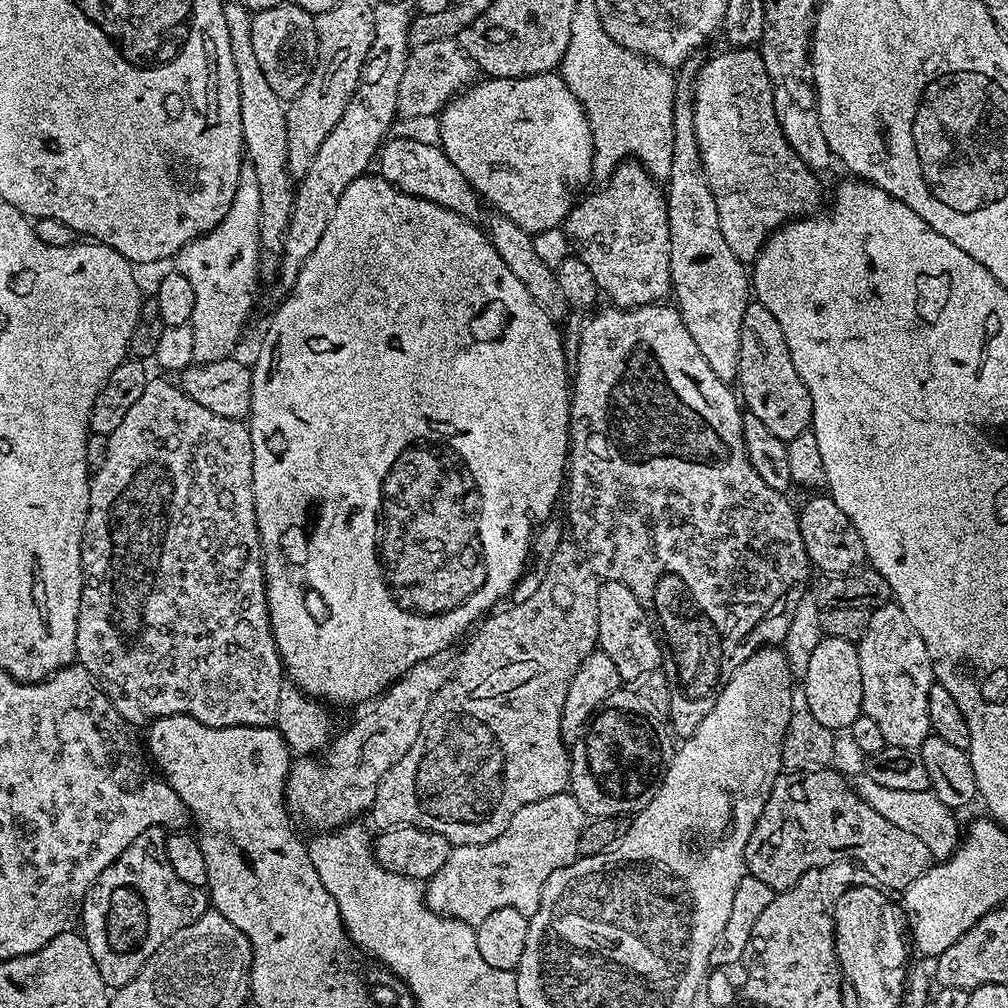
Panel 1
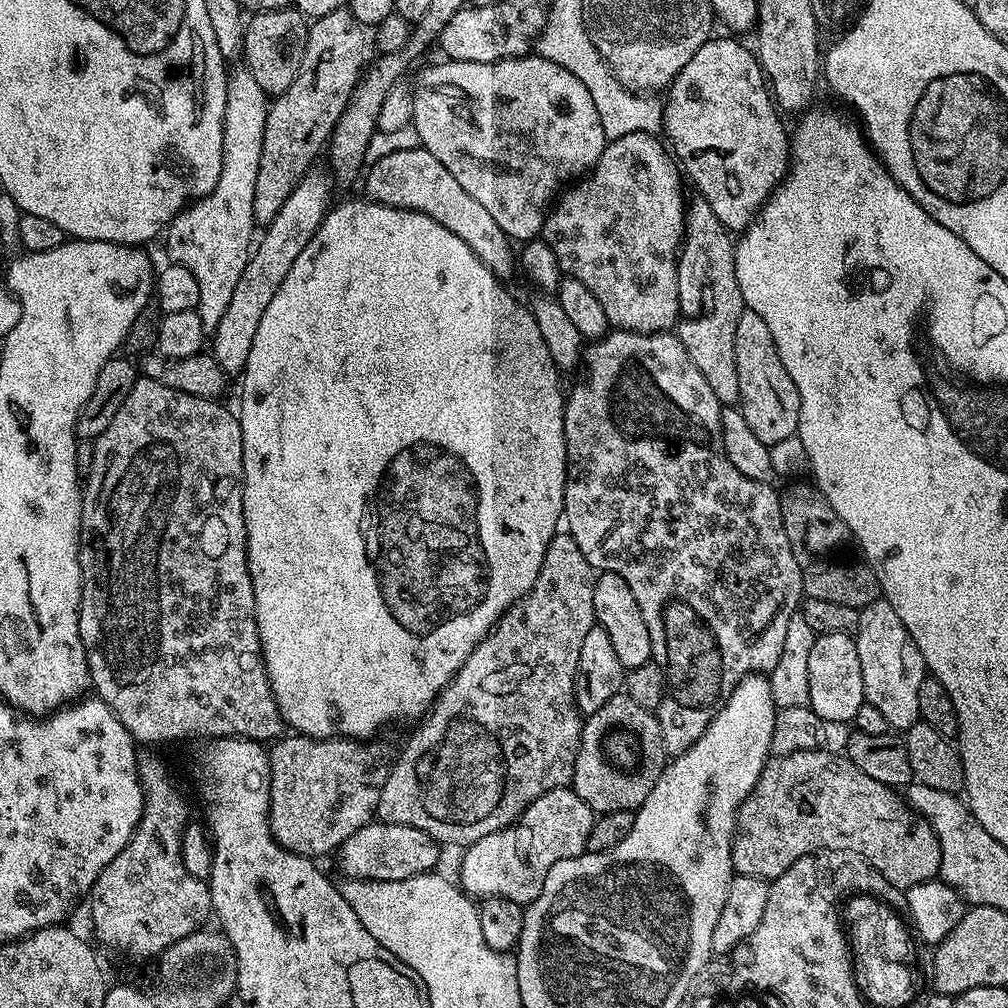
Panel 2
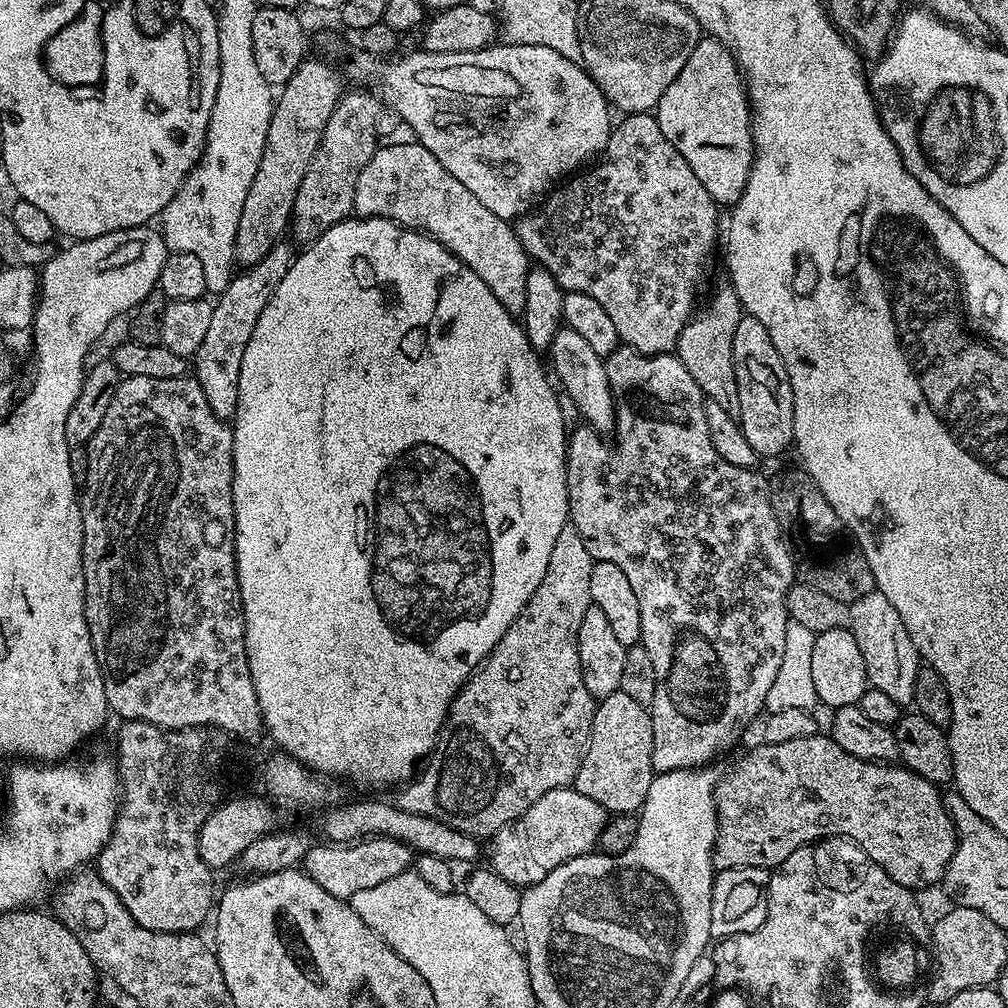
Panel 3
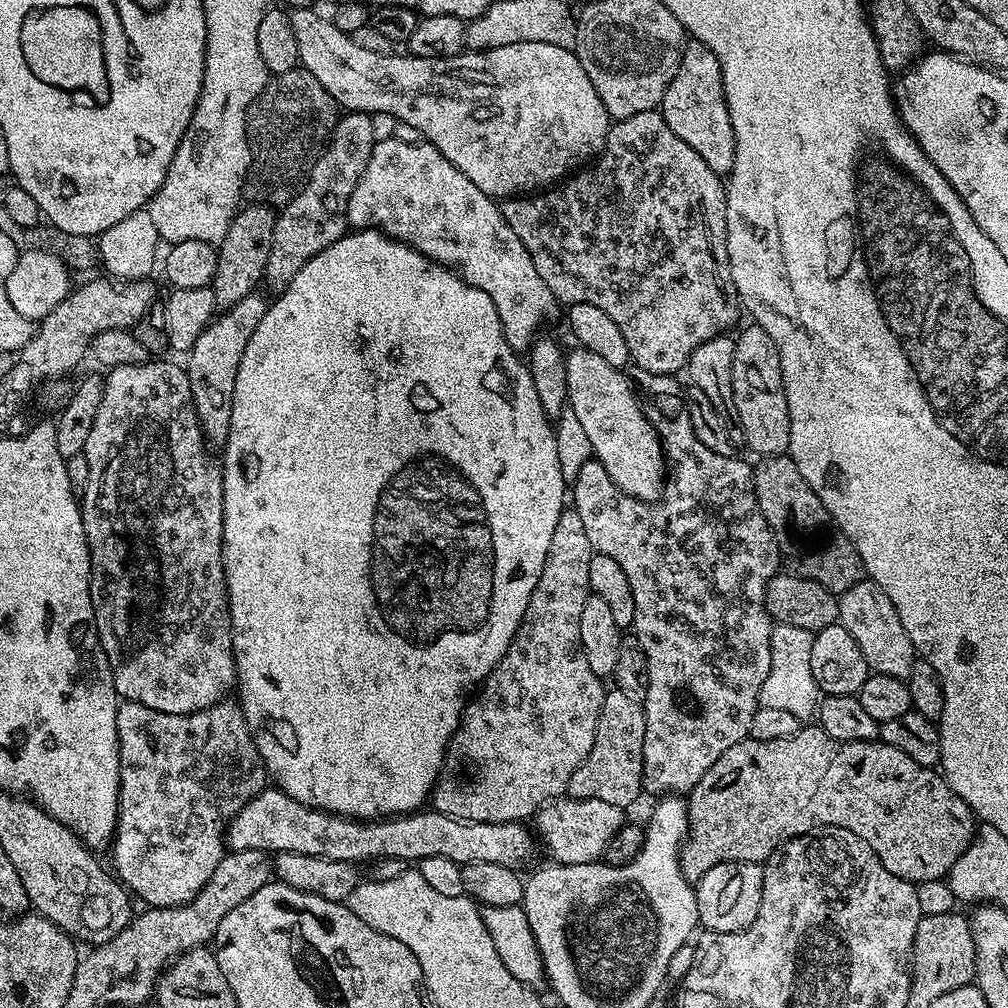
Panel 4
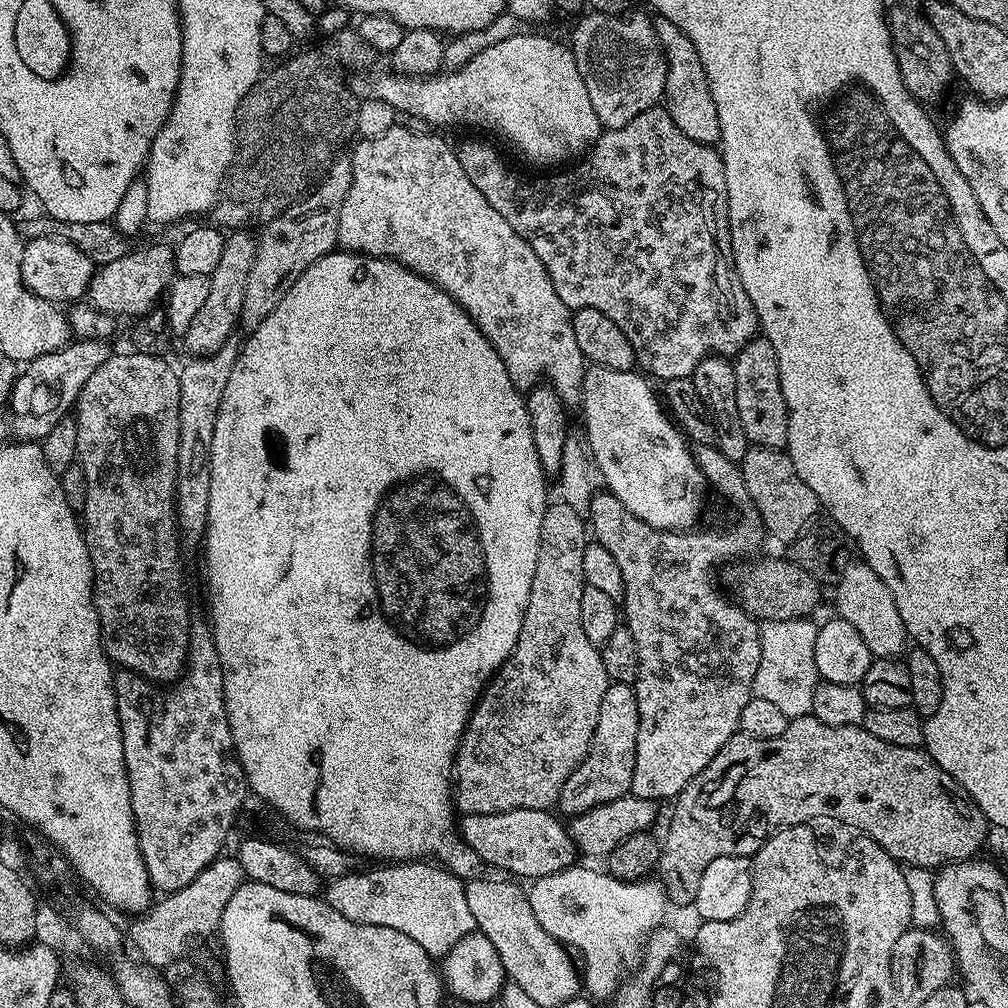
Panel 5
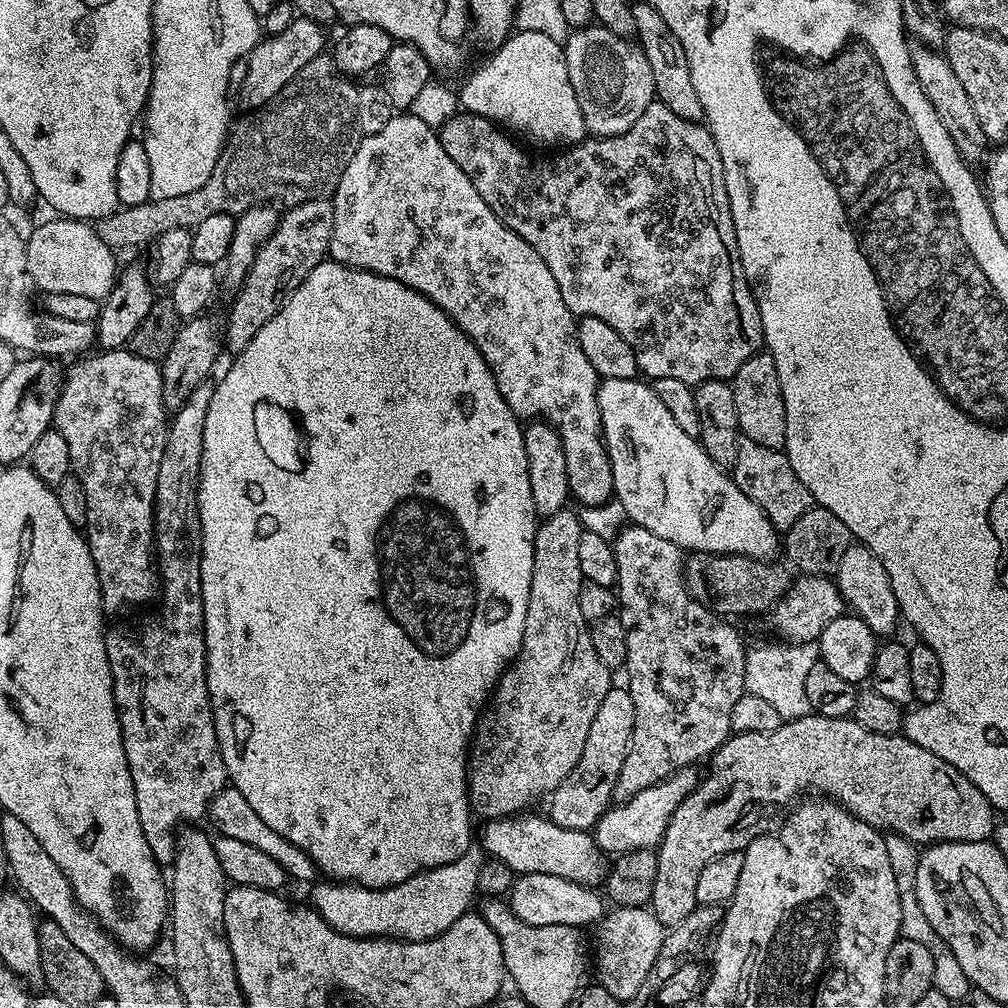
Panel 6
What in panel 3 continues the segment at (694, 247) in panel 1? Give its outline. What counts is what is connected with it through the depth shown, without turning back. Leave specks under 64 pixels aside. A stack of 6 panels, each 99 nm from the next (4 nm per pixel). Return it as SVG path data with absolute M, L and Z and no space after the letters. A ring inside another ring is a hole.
M731 286L720 288L712 296L705 312L697 311L682 330L674 349L680 357L682 366L690 370L690 378L698 382L707 399L723 406L730 418L739 420L738 382L734 374L734 330L738 330L738 322L742 315L740 300Z

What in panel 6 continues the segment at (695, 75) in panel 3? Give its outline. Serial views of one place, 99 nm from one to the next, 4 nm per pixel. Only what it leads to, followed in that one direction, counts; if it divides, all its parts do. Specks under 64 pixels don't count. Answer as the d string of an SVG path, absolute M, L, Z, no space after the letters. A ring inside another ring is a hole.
M646 2L632 4L636 19L635 39L640 49L646 54L646 62L650 62L650 71L654 74L654 90L656 100L665 104L678 118L686 118L697 122L704 120L702 102L698 102L698 94L694 90L694 82L690 79L690 62L686 62L686 50L682 50L682 42L674 35L674 30L666 26L662 14L654 10Z

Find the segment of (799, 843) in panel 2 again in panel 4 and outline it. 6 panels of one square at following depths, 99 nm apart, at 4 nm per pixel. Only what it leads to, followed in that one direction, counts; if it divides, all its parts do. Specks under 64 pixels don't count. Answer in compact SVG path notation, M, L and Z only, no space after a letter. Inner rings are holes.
M802 726L790 738L749 738L730 746L687 793L686 803L688 837L680 846L680 865L693 886L710 866L722 862L763 864L788 840L830 828L845 828L858 834L878 854L882 866L898 878L914 885L942 880L954 862L962 858L978 827L970 806L952 792L936 768L914 762L902 750L894 750L894 746L882 744L879 739L842 742L830 738L818 726Z

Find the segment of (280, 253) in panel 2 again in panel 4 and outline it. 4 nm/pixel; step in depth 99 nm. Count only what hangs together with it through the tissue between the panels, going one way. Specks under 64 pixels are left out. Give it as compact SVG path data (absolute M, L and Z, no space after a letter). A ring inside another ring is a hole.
M259 291L251 292L234 306L223 309L208 328L198 334L198 342L194 342L186 354L186 371L190 378L194 410L200 429L204 431L207 447L212 450L223 449L230 434L230 410L234 402L234 378L238 378L238 362L242 362L242 350L246 350L246 342L250 342L254 330L258 330L258 322L262 322L269 306L269 301L263 300L260 295Z

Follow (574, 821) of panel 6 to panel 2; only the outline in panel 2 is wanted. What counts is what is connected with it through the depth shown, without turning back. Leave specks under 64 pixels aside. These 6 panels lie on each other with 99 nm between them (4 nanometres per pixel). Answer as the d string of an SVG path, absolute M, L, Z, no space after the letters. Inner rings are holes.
M627 694L610 698L602 710L594 710L583 721L580 730L580 749L576 755L576 765L572 775L571 789L590 806L593 813L603 814L626 810L632 812L646 802L650 790L654 790L654 782L664 773L666 753L662 742L662 730L656 720L656 713L651 708L638 706Z

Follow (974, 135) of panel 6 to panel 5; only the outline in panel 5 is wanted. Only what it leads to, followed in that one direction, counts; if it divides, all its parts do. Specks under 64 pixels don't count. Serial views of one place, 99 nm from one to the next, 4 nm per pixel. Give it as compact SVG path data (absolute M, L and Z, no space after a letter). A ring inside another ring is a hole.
M903 6L889 9L887 13L888 29L891 32L892 49L898 62L899 73L903 84L913 99L921 102L938 99L946 90L950 80L954 78L949 51L938 36L938 32L930 26L927 17L917 11Z

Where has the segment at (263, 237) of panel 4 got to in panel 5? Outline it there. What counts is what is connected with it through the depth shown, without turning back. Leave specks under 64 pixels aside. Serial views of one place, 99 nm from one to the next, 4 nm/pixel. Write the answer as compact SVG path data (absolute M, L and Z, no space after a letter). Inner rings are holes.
M232 230L225 235L222 258L214 274L208 277L210 294L206 303L190 322L190 330L182 333L184 348L189 357L209 356L220 349L225 342L233 339L235 328L240 324L242 298L246 294L246 278L250 278L250 266L254 266L257 237L248 230Z

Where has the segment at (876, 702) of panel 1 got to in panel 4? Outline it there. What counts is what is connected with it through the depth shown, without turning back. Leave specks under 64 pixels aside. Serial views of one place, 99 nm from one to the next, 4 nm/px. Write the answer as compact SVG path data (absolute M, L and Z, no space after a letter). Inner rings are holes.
M867 578L850 586L850 590L839 593L838 599L838 622L846 630L850 630L850 638L858 642L858 650L862 650L862 658L866 658L869 669L877 676L893 676L904 680L910 674L918 653L910 642L910 634L902 630L902 618L898 618L894 602L890 602L884 591Z

